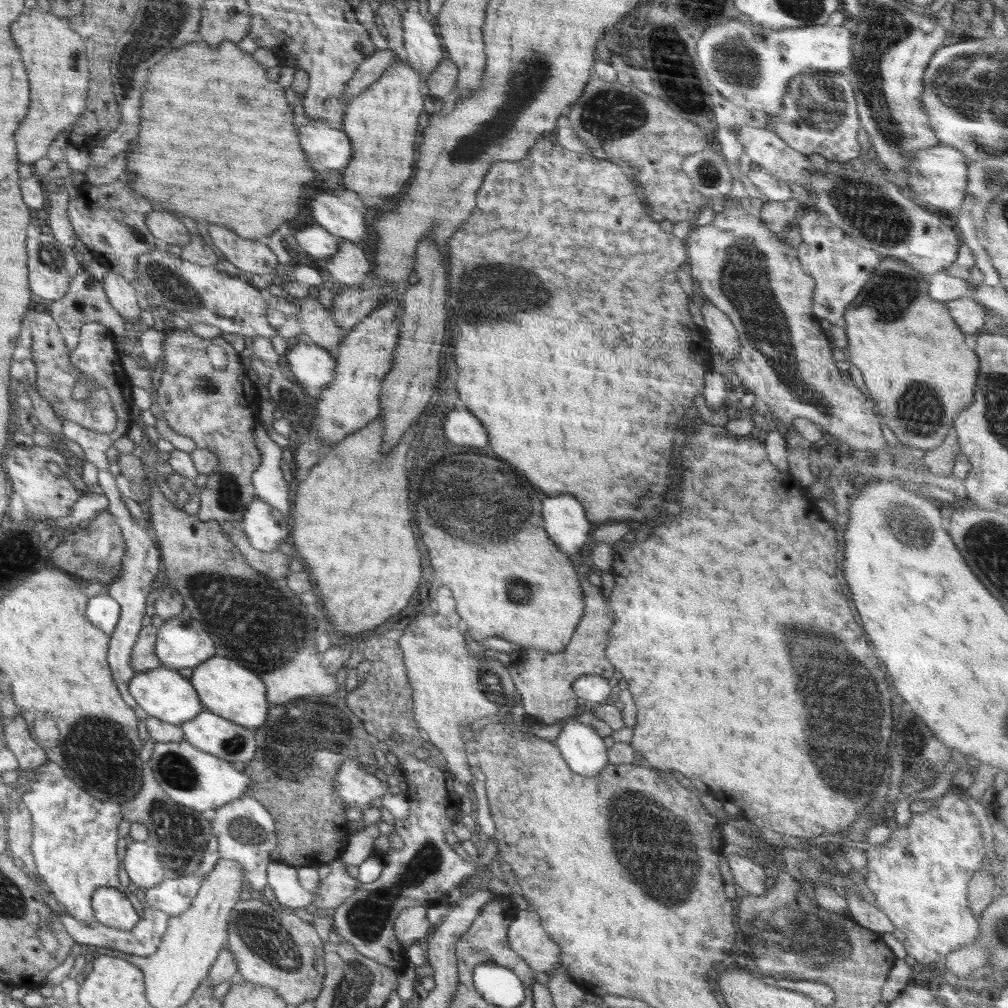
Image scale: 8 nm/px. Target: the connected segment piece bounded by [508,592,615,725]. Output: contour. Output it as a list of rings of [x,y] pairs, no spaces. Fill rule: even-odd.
[[[584,592],[584,614],[569,645],[562,652],[549,653],[527,649],[526,659],[513,661],[508,668],[509,675],[526,714],[540,717],[546,725],[574,718],[574,710],[580,705],[578,696],[572,690],[572,683],[582,675],[592,674],[606,679],[613,676],[614,666],[608,662],[605,650],[615,616],[608,611],[608,600],[602,596],[602,592]]]

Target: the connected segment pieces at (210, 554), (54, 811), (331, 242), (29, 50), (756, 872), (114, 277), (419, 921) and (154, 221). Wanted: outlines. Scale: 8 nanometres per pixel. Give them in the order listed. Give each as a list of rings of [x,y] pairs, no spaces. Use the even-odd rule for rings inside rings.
[[[121,453],[118,456],[120,473],[130,483],[150,485],[150,493],[145,495],[151,503],[150,533],[159,544],[163,566],[168,570],[170,588],[183,600],[184,607],[190,611],[192,618],[196,619],[211,636],[216,646],[216,656],[226,656],[228,660],[234,660],[236,664],[255,672],[256,676],[264,681],[270,705],[290,702],[300,696],[308,698],[339,692],[341,688],[336,683],[335,674],[320,666],[316,650],[312,646],[304,648],[308,644],[308,620],[312,618],[308,618],[308,610],[300,602],[300,598],[294,596],[292,592],[288,592],[288,596],[282,594],[281,582],[268,579],[252,568],[243,559],[237,546],[228,539],[228,534],[223,533],[220,522],[200,522],[196,515],[189,515],[182,509],[175,508],[156,486],[152,474],[143,469],[141,461],[141,458]]]
[[[54,761],[41,764],[35,770],[28,772],[34,783],[28,791],[19,796],[30,811],[33,822],[33,837],[31,851],[37,866],[37,872],[42,876],[43,884],[53,892],[58,903],[62,903],[66,912],[77,921],[86,925],[94,925],[95,909],[91,907],[91,900],[95,891],[100,887],[118,886],[118,872],[120,872],[120,858],[116,856],[118,844],[118,824],[122,820],[122,808],[118,802],[100,802],[91,793],[77,785],[67,776],[65,769],[60,768]]]
[[[316,224],[305,226],[301,230],[294,231],[294,233],[296,242],[302,247],[302,250],[314,258],[320,258],[320,260],[334,256],[341,239]]]
[[[35,6],[32,8],[32,12],[16,20],[12,32],[16,32],[16,44],[24,48],[24,64],[28,64],[28,72],[32,72],[32,112],[28,112],[28,120],[24,120],[24,128],[20,128],[16,140],[20,140],[20,160],[35,163],[48,156],[56,136],[62,132],[68,134],[68,128],[79,126],[88,117],[92,75],[86,36],[72,29],[67,18],[46,13]]]
[[[729,855],[727,860],[736,886],[754,896],[760,896],[769,889],[765,888],[766,874],[762,865],[741,855]]]
[[[109,270],[101,283],[109,303],[123,316],[124,320],[137,326],[142,325],[139,318],[141,309],[136,298],[137,286],[133,281]]]
[[[410,906],[400,911],[394,923],[394,931],[400,945],[407,949],[416,942],[425,940],[433,932],[426,917],[426,907]]]
[[[150,212],[146,223],[151,229],[151,233],[163,244],[186,245],[191,241],[189,230],[172,214],[166,212]]]

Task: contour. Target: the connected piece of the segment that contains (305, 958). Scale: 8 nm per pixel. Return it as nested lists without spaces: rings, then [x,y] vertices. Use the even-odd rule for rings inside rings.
[[[263,897],[240,900],[228,921],[225,948],[232,953],[238,975],[245,981],[272,988],[286,1005],[314,1001],[323,989],[325,961],[323,942],[313,923],[300,919],[288,909],[274,909]]]

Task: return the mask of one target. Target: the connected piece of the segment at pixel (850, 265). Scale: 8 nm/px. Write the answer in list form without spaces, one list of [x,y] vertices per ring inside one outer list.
[[[809,209],[799,221],[799,233],[802,243],[797,248],[797,257],[803,272],[814,279],[812,310],[818,318],[832,322],[834,326],[844,328],[844,313],[848,304],[858,296],[864,284],[872,276],[880,256],[870,248],[860,246],[841,228],[832,224],[824,214]]]

